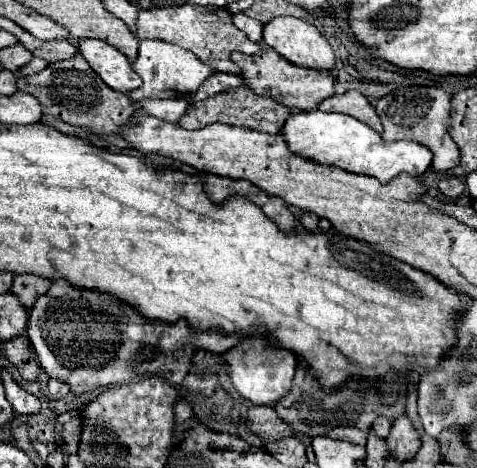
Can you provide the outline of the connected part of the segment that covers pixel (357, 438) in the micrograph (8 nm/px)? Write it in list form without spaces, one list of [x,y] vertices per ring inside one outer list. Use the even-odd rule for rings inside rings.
[[[351,426],[331,430],[327,436],[335,438],[335,440],[345,440],[345,442],[351,442],[351,444],[357,444],[357,446],[365,446],[365,432],[361,432],[357,428],[351,428]]]

